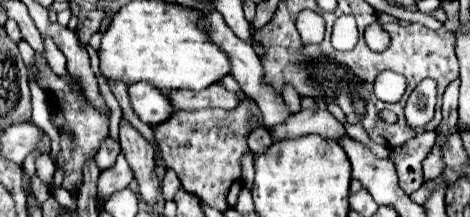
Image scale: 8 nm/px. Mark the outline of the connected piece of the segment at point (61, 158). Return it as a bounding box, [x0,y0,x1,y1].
[37,54,109,194]

